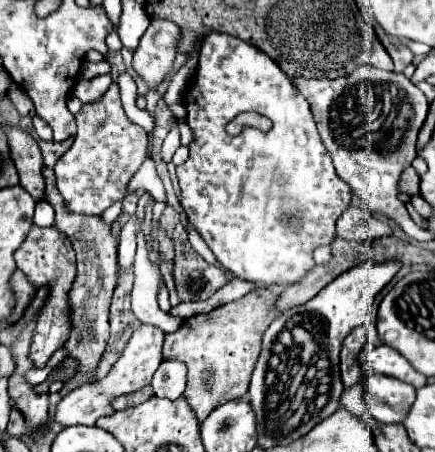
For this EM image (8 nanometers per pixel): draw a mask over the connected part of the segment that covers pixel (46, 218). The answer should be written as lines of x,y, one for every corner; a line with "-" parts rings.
37,201
33,223
39,227
49,227
49,225
53,225
53,221
55,221
53,205
49,205
49,201

